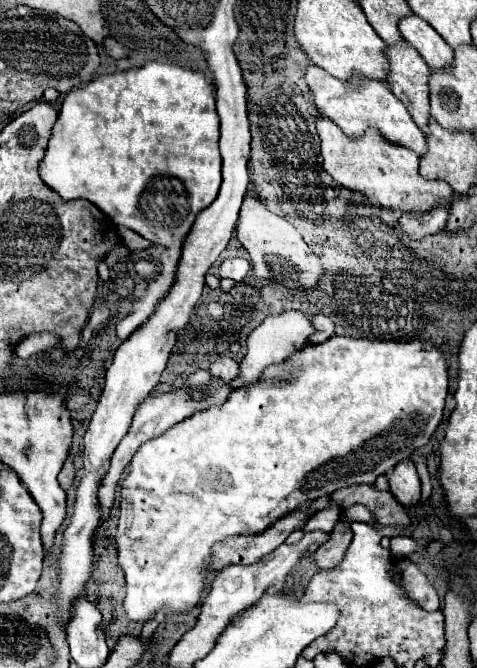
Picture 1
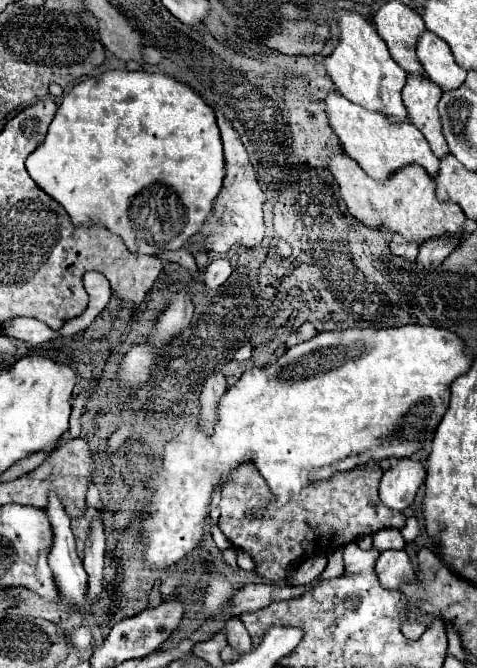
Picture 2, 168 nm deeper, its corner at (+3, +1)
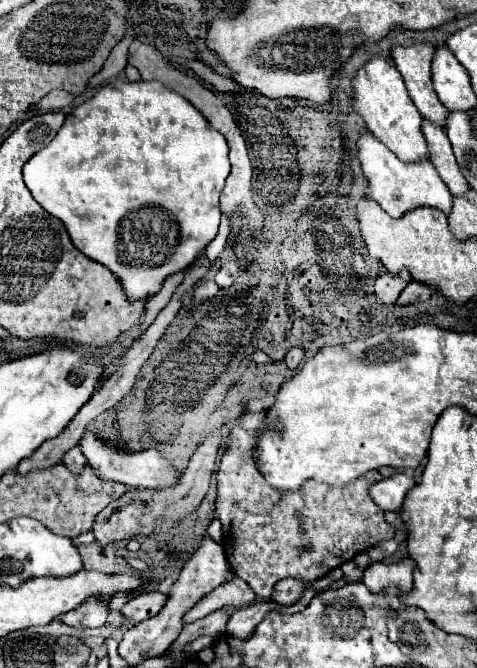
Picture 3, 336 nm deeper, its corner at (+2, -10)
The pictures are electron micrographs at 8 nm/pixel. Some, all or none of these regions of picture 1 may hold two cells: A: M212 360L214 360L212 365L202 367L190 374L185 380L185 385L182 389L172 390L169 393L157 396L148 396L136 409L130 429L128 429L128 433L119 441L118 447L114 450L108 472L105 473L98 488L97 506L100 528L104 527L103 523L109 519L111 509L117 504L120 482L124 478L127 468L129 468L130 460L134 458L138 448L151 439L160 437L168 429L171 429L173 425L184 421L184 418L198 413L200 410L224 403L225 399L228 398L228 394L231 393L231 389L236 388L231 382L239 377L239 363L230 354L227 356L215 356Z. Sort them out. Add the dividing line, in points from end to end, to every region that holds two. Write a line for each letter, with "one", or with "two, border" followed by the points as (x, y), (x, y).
A: two, border (206, 367), (205, 369), (211, 376), (217, 377), (222, 382), (227, 381), (230, 383)

